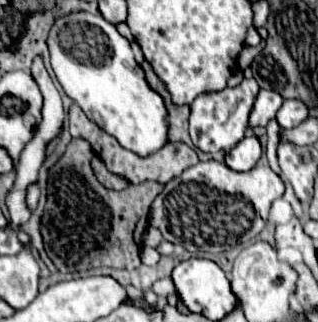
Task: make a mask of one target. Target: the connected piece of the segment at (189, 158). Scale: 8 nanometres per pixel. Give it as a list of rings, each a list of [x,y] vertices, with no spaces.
[[[71,104],[71,108],[69,108],[69,130],[71,130],[71,136],[83,138],[83,140],[87,140],[87,142],[91,144],[93,152],[105,162],[105,166],[107,166],[109,172],[113,172],[113,174],[117,174],[117,176],[129,180],[131,184],[141,184],[141,182],[145,182],[145,180],[159,180],[159,182],[165,184],[165,182],[173,180],[175,176],[181,176],[181,172],[187,170],[191,164],[197,164],[197,162],[199,162],[195,150],[191,150],[191,148],[185,146],[185,144],[173,144],[173,142],[165,144],[163,150],[159,150],[157,154],[147,156],[147,158],[141,158],[141,156],[137,156],[137,154],[133,154],[133,152],[121,148],[119,142],[117,142],[113,136],[109,136],[107,132],[103,132],[97,124],[93,124],[93,122],[83,114],[83,110],[81,110],[77,104]]]

